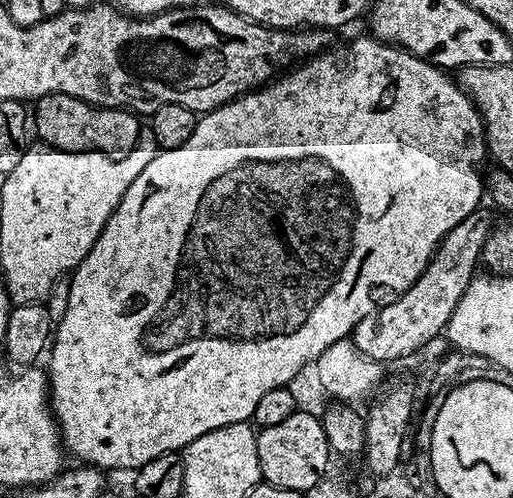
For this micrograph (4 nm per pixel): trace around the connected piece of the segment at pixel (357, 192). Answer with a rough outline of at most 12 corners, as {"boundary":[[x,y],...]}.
{"boundary":[[372,35],[198,120],[68,278],[51,408],[248,422],[482,204]]}

